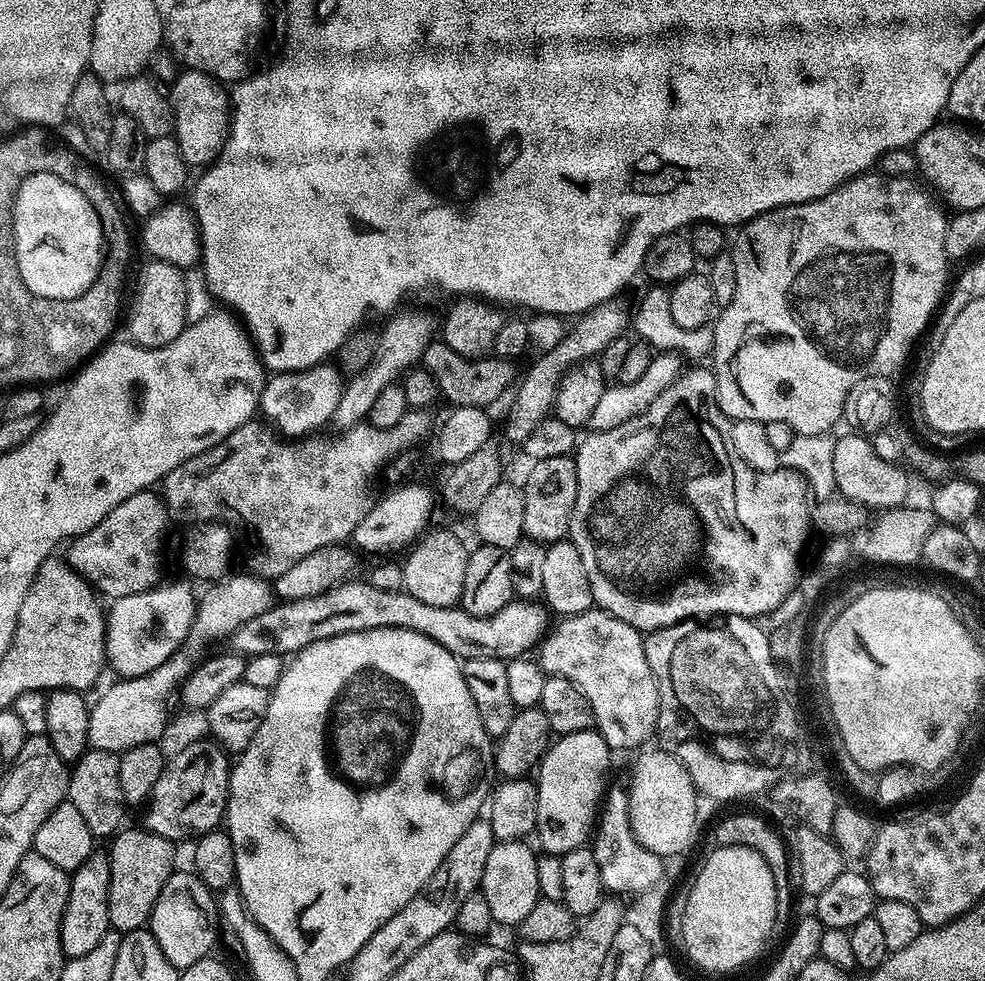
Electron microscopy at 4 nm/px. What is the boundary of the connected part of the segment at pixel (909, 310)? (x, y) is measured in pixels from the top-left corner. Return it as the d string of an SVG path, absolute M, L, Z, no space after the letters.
M861 174L852 180L846 181L842 186L838 186L834 190L830 190L830 194L826 194L817 200L810 202L802 202L801 204L787 204L781 208L771 208L769 212L756 216L753 220L748 221L739 229L740 232L736 236L736 241L731 241L730 251L734 258L734 298L730 298L730 302L726 307L719 309L718 315L714 320L713 327L713 348L710 355L710 368L716 374L716 401L720 409L727 414L729 421L734 420L761 420L763 424L770 422L786 422L791 426L793 433L797 436L802 434L822 434L823 432L831 433L832 427L837 423L841 423L844 414L844 403L846 402L846 394L850 394L850 390L854 390L854 386L858 386L858 382L862 382L862 378L874 378L875 376L891 377L892 372L896 372L908 360L908 351L912 348L912 343L919 338L924 332L924 327L928 324L928 319L933 319L934 313L941 307L942 301L946 296L946 289L950 284L950 276L948 280L948 265L950 259L946 252L946 230L949 217L944 216L944 212L915 184L915 179L907 176L885 176L883 174Z

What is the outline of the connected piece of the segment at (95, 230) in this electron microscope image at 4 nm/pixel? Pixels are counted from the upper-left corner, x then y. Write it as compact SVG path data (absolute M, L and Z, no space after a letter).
M36 173L22 181L13 202L13 242L22 282L35 295L52 300L73 300L81 296L99 276L106 249L97 208L77 186L52 173Z

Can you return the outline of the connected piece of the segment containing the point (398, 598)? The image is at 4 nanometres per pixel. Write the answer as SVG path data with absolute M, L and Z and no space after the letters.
M349 578L310 598L273 603L266 614L250 618L250 622L233 634L231 647L245 657L278 654L288 658L314 642L334 638L338 634L375 628L405 628L426 634L426 638L438 642L461 661L498 658L507 662L531 653L531 648L533 651L539 645L550 628L549 609L532 598L514 598L493 616L471 616L459 606L426 606L426 602L418 602L418 598L403 590L378 590L378 586L356 579Z

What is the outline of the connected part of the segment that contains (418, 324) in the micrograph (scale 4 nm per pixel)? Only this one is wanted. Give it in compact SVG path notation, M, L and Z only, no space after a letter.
M416 310L414 312L402 312L392 320L388 321L382 334L377 339L374 358L365 370L353 373L345 383L342 398L332 422L339 429L352 428L353 425L361 423L369 414L370 407L381 393L387 391L392 382L399 379L399 376L410 367L417 365L423 357L428 345L433 341L433 336L441 329L442 320L437 314Z

